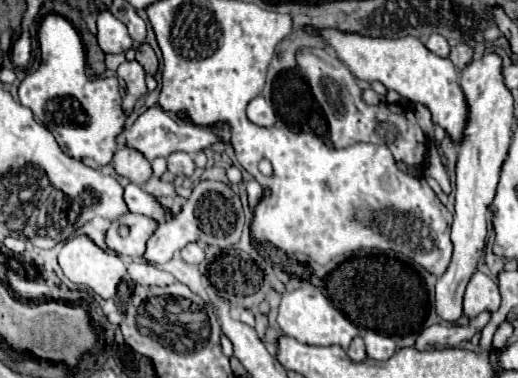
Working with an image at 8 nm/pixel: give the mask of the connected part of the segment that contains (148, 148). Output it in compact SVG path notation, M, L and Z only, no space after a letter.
M150 108L132 124L132 128L126 128L118 136L118 142L140 150L148 160L154 160L158 156L170 156L172 152L178 152L178 150L188 152L188 154L196 154L200 150L214 146L216 142L228 142L228 140L222 138L211 127L198 126L191 121L174 122L162 108Z

